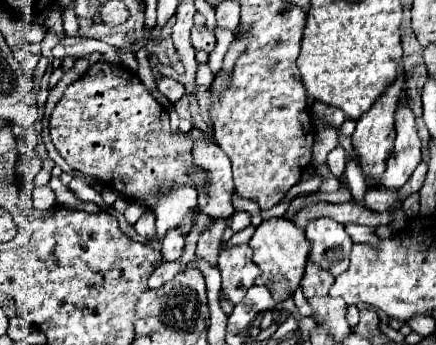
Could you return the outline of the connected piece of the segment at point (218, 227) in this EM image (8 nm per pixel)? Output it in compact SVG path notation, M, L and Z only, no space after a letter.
M220 219L216 225L212 225L210 229L206 229L200 235L200 239L198 239L196 257L204 259L212 267L216 267L216 259L218 259L218 253L222 249L222 233L224 233L224 229L226 229L224 219Z

